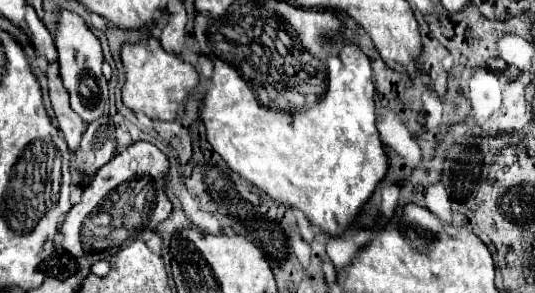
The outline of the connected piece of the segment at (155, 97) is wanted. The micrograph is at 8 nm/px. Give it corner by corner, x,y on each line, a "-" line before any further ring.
155,37
139,43
125,43
121,47
121,61
125,69
125,83
121,89
125,107
129,107
131,111
141,111
149,119
175,121
181,103
185,103
185,97
199,81
195,67
185,63
181,57
165,51

